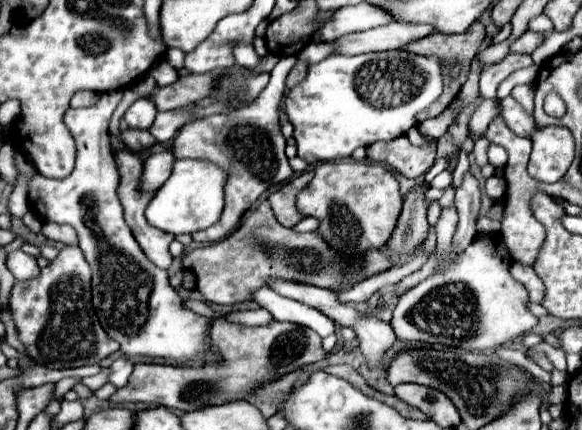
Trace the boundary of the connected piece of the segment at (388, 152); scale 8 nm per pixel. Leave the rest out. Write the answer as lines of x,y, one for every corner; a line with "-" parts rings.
406,135
396,137
388,143
370,145
366,149
366,159
372,163
384,163
394,167
408,179
422,177
436,159
436,141
432,140
426,147
414,147

